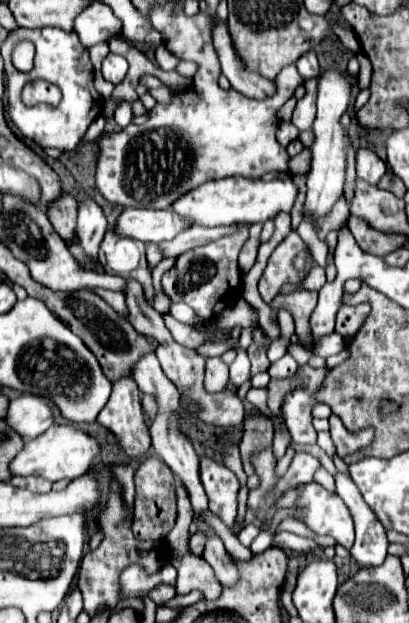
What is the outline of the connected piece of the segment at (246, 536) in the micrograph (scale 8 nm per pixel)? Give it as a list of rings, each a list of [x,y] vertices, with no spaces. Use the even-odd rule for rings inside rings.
[[[248,524],[248,526],[244,526],[244,530],[238,534],[238,540],[240,540],[244,546],[250,546],[252,540],[254,540],[258,534],[260,534],[260,528],[258,528],[256,524]]]

